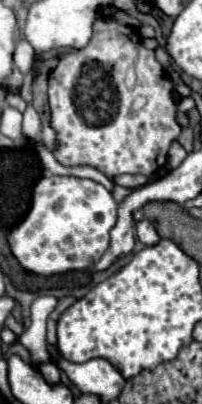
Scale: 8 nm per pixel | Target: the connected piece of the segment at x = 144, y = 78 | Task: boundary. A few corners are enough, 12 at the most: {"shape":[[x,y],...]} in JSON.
{"shape":[[100,19],[50,73],[64,165],[166,165],[174,83]]}

